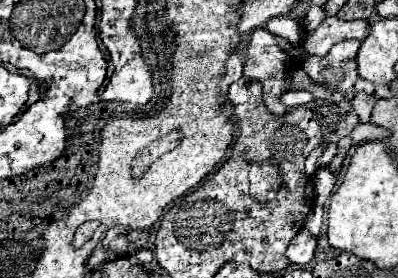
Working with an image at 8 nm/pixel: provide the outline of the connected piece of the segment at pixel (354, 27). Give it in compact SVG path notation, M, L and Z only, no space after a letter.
M336 16L326 18L324 22L320 22L318 30L310 32L306 38L306 52L314 54L314 56L326 56L332 48L332 44L338 44L342 40L364 40L364 36L368 36L368 24L370 20L352 20L352 22L344 22Z

